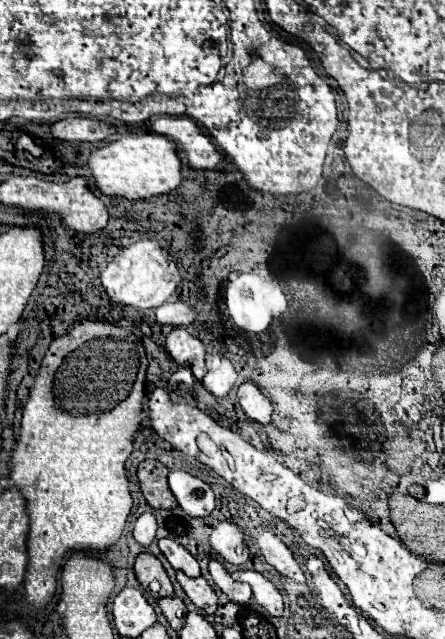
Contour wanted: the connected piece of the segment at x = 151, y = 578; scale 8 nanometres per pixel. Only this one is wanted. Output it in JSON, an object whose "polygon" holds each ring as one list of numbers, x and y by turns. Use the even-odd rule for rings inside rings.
{"polygon":[[139,553,137,555,137,559,135,559,135,577,141,583,141,587,153,599,161,599,161,597,171,597,173,595,173,585,169,581,163,565,151,553]]}

